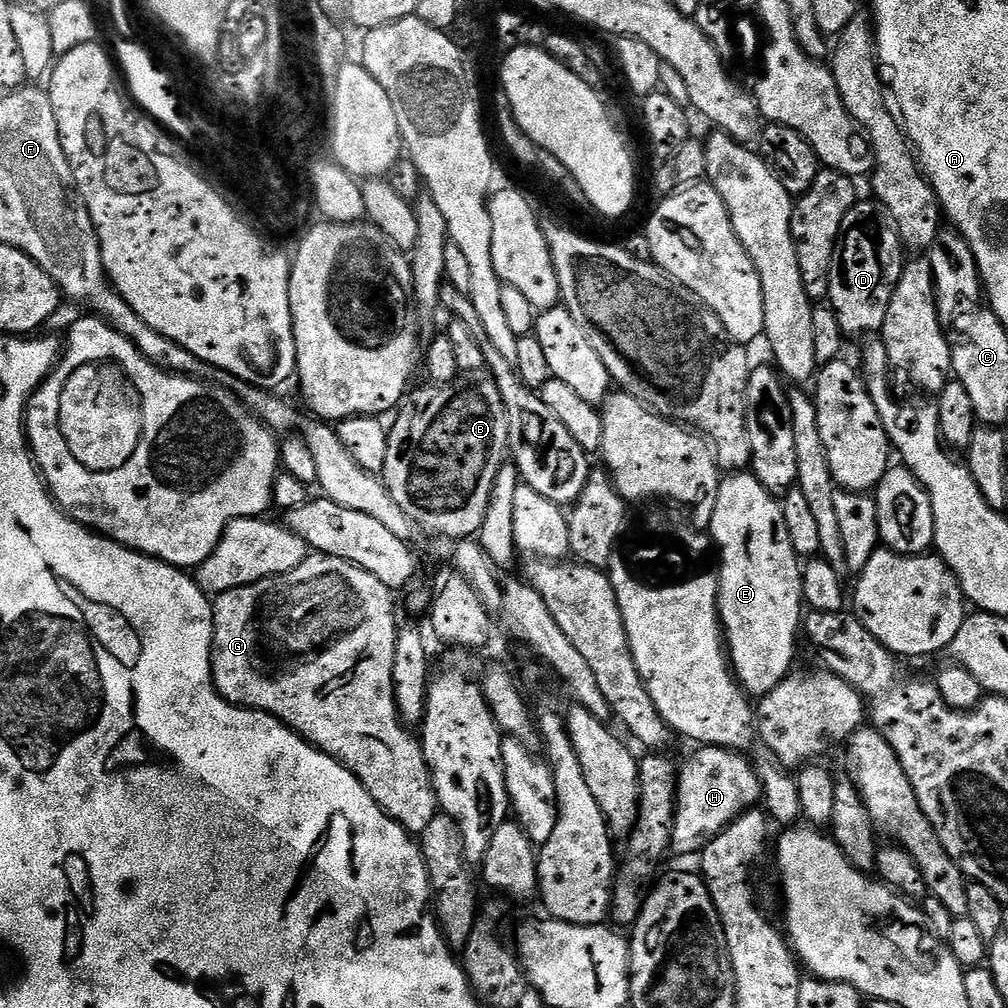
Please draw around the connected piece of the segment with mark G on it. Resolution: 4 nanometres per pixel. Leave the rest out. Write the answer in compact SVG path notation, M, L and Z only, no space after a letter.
M310 554L297 568L281 576L268 576L265 580L219 593L212 604L212 680L225 700L241 708L269 712L271 716L282 721L287 728L293 728L303 740L307 740L315 748L320 749L327 756L332 756L342 766L346 766L346 770L350 770L350 774L354 774L354 778L358 778L358 782L366 786L370 798L378 802L378 806L391 820L398 821L408 832L418 834L426 830L426 825L440 811L440 803L424 757L424 745L417 737L415 740L408 733L411 731L402 723L400 712L396 709L394 646L398 623L396 624L396 604L392 601L392 596L394 596L393 589L387 588L381 580L374 578L374 574L342 558L319 554Z

